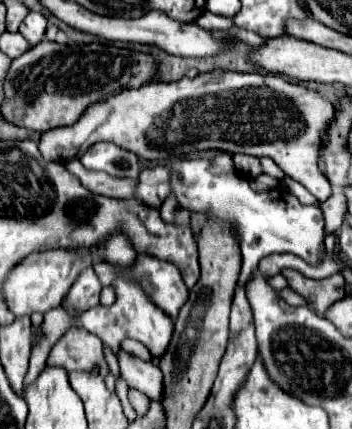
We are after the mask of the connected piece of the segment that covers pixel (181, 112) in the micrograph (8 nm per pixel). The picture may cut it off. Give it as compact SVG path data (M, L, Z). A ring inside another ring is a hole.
M221 72L217 78L209 78L207 82L201 78L201 74L197 78L183 78L179 82L149 82L141 88L127 88L99 104L91 104L91 108L87 108L87 112L83 112L83 116L73 124L73 126L67 126L67 128L53 128L51 132L43 132L41 134L41 140L39 140L39 150L43 154L45 160L51 160L51 162L67 162L71 158L81 158L83 152L87 152L87 148L95 142L101 142L101 140L107 140L107 142L113 142L113 144L119 144L121 148L127 148L129 152L135 152L139 158L145 158L145 160L167 160L167 156L189 156L193 152L201 152L201 150L223 150L223 152L229 152L229 154L251 154L251 156L269 156L271 160L275 160L275 164L285 172L285 176L297 180L299 184L303 184L319 202L325 202L329 196L331 196L331 184L329 180L323 176L323 172L319 170L319 148L321 148L321 136L325 134L329 122L333 120L335 116L335 104L321 98L315 90L309 90L305 86L299 86L299 84L291 84L287 82L285 78L281 76L275 76L275 74L239 74L239 72Z

